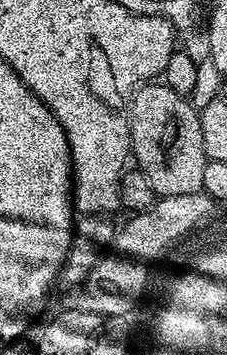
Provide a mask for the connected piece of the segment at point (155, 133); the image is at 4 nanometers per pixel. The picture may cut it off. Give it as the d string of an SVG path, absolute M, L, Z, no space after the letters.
M166 83L140 85L129 98L127 126L131 132L131 157L158 198L203 190L208 159L199 115L200 110L188 98L177 95Z

